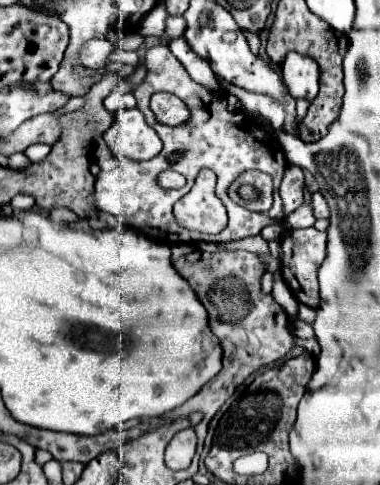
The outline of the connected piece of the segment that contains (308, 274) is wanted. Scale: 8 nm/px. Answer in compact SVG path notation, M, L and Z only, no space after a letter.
M291 229L283 235L281 239L281 247L283 247L283 259L281 263L287 265L283 269L289 269L293 273L293 279L297 283L295 289L295 297L299 303L309 305L309 307L317 307L319 305L319 285L317 285L317 271L327 255L325 247L327 247L327 235L319 233L317 229Z

